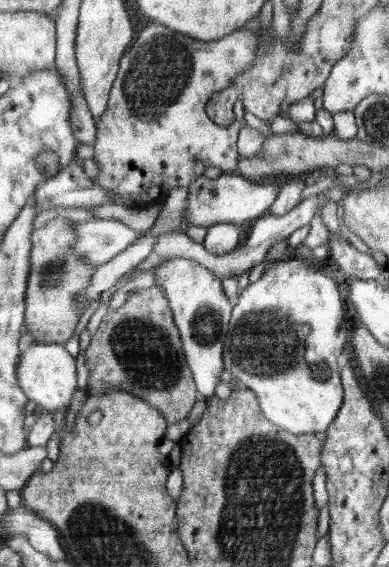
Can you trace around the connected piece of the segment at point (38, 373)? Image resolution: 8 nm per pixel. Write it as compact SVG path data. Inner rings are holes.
M31 343L29 349L25 349L17 363L17 381L23 393L43 411L51 411L61 415L65 405L69 405L71 393L75 391L75 379L77 379L77 367L75 359L63 349L63 345L35 345Z

